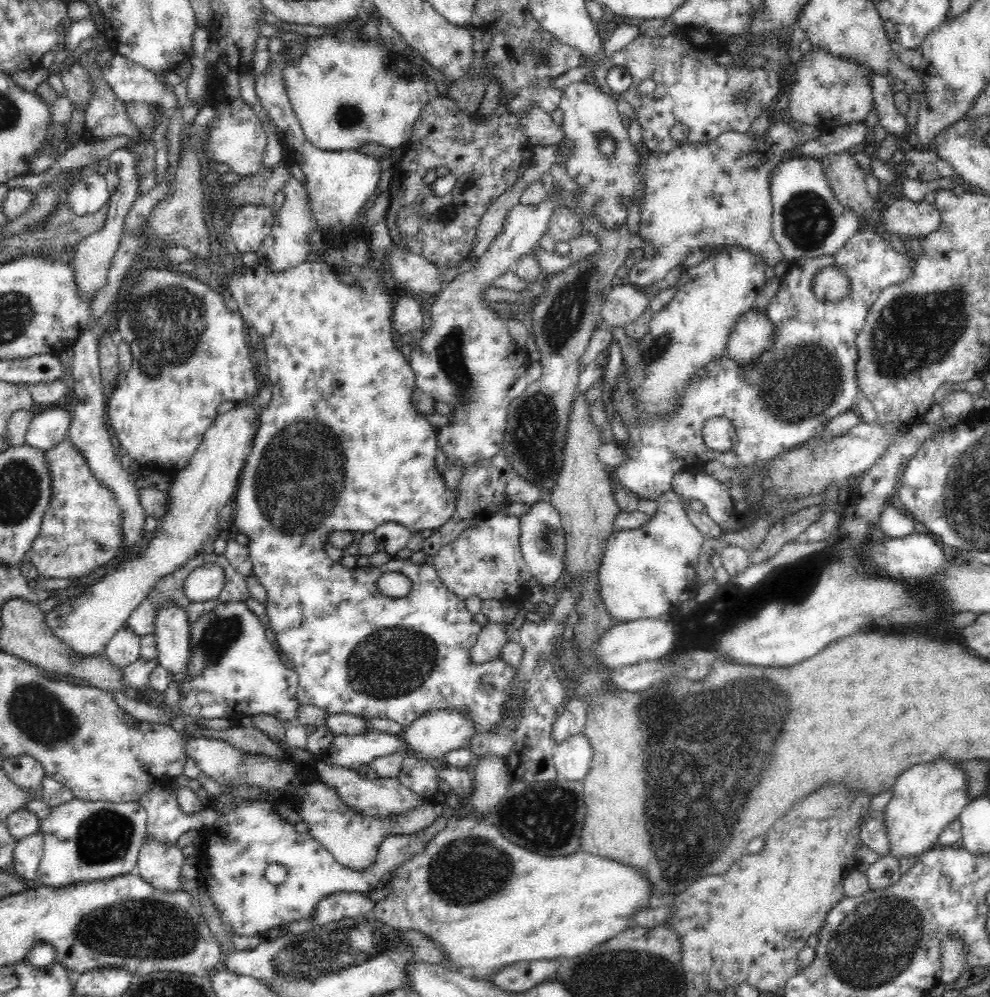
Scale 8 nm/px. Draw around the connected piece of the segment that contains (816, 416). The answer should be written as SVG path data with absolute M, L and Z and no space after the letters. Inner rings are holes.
M860 232L855 236L852 236L845 244L841 250L834 253L833 255L826 256L818 256L816 258L808 258L803 257L797 262L793 262L789 265L788 272L786 276L784 276L782 282L780 283L780 288L778 288L778 292L776 292L776 296L771 300L767 310L764 312L765 316L770 319L769 321L775 326L775 341L771 346L769 351L764 353L764 356L758 360L758 364L754 366L754 368L750 367L750 370L742 369L740 365L736 365L730 357L727 355L721 356L719 359L712 361L707 369L704 369L701 372L699 377L696 377L682 392L681 395L675 400L673 404L673 408L671 408L670 418L664 419L663 421L648 421L647 423L640 423L640 421L636 421L636 397L630 393L630 389L628 389L628 385L624 383L624 377L622 374L618 375L618 379L615 386L614 400L615 400L615 408L617 408L620 412L621 422L625 426L625 429L629 433L629 437L631 440L632 448L629 446L625 446L620 444L624 448L624 452L626 453L626 460L620 466L614 468L614 474L618 477L618 482L620 482L623 489L628 490L628 492L632 492L632 494L636 494L639 496L640 500L658 500L662 494L664 494L667 490L670 490L671 482L673 481L674 474L683 468L690 466L694 466L696 462L708 462L708 461L718 461L724 464L724 466L728 467L728 469L739 469L740 467L748 467L754 464L764 466L764 464L769 463L772 459L778 458L782 456L786 451L790 451L793 448L796 448L798 444L802 444L803 442L807 442L816 436L816 434L820 434L820 430L824 428L824 424L828 424L832 418L836 418L838 414L842 414L842 412L846 412L850 406L853 406L857 401L858 394L858 383L856 383L856 360L857 360L857 350L856 350L856 339L858 333L862 330L864 323L866 322L866 318L870 310L872 310L872 306L876 303L876 299L879 297L879 294L889 286L900 284L904 282L910 275L913 274L912 268L910 267L910 259L906 257L906 254L897 252L889 242L885 239L880 238L874 232ZM830 264L835 264L839 266L843 272L847 274L847 277L850 281L850 290L849 295L839 300L840 302L819 302L816 299L816 295L812 293L812 276L818 272L818 270L822 270L822 268L826 268L826 266L830 266ZM714 416L723 416L724 418L728 418L734 427L734 430L737 434L737 441L734 442L734 446L732 449L727 452L716 452L714 450L708 449L703 441L703 424L708 420L708 418L714 418Z

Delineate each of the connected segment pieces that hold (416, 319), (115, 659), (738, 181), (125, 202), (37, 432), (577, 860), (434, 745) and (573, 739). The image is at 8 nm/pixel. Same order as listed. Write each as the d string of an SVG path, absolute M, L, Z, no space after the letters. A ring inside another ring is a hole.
M408 293L398 298L393 310L392 323L394 330L400 334L410 334L414 330L422 330L426 320L426 312L423 310L424 299L414 293Z
M124 626L108 641L104 652L112 665L124 669L141 658L141 637Z
M770 121L770 128L762 136L754 134L724 131L716 140L708 144L682 145L667 153L653 152L648 160L644 160L644 200L640 215L638 236L652 243L656 254L651 259L638 261L630 269L625 282L637 289L650 287L662 280L672 268L681 265L684 257L694 248L701 246L726 247L737 245L759 256L765 266L776 266L786 261L776 240L772 237L772 212L769 183L772 170L785 159L784 154L794 150L798 144L816 140L822 130L817 126L802 125L791 121Z
M129 149L117 150L110 156L110 171L118 174L122 184L110 198L106 221L104 221L99 232L84 238L75 247L75 255L69 261L72 271L74 271L74 283L76 283L76 289L78 289L78 299L82 299L83 302L84 299L88 299L91 302L97 292L100 292L100 289L104 288L107 283L113 256L118 252L120 240L124 237L125 217L137 200L139 180L137 180L135 172L133 154L130 153Z
M55 405L45 407L29 422L25 444L44 452L52 451L66 440L71 417L70 410L60 409Z
M474 815L468 819L447 819L447 825L440 834L433 836L433 839L427 844L427 847L415 857L408 859L403 865L396 867L393 871L387 874L387 881L390 881L390 895L385 899L375 904L374 916L378 921L384 923L385 926L406 932L406 930L414 930L423 936L426 936L442 951L444 959L456 966L456 970L461 968L470 968L473 973L472 978L488 981L499 971L505 969L514 963L550 959L550 958L572 958L578 954L586 954L588 950L592 950L594 946L616 937L616 934L621 934L624 930L634 926L630 914L634 912L634 908L638 906L640 900L646 900L650 896L650 883L648 879L634 868L624 866L612 859L592 855L581 851L576 855L545 857L544 855L533 853L504 838L504 835L498 831L498 827L486 821L486 819L478 819Z
M435 709L414 720L403 734L406 742L410 744L410 748L416 752L420 759L436 763L438 758L442 758L446 752L468 749L477 733L476 723L468 713L458 711L458 709Z
M584 732L573 734L553 748L553 759L560 778L581 782L588 774L593 750Z

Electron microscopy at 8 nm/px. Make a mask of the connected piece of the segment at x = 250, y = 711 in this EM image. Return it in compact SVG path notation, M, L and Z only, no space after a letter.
M227 602L218 605L213 611L206 613L191 626L190 664L186 684L182 686L182 698L179 704L182 712L194 725L198 719L223 719L238 723L245 717L268 714L274 716L283 725L290 724L298 718L301 704L298 702L299 677L290 668L280 662L280 651L265 635L266 629L260 620L244 602Z

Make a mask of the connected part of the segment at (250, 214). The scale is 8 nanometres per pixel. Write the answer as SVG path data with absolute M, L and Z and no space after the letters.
M244 205L231 223L231 248L243 254L256 253L275 221L273 208Z

